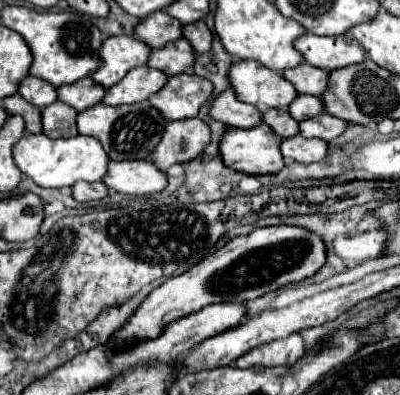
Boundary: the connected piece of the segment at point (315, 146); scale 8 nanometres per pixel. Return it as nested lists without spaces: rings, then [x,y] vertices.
[[[284,138],[280,144],[280,152],[286,160],[296,160],[300,164],[310,164],[318,162],[326,156],[326,142],[320,138]]]

